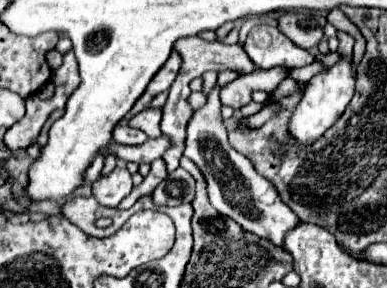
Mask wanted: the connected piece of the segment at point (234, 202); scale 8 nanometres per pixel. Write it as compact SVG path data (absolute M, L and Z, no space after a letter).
M219 86L209 94L207 104L193 112L189 124L187 124L187 140L185 140L185 156L193 160L201 172L207 178L207 190L209 190L209 202L217 212L233 218L243 230L257 234L269 242L273 242L277 248L285 248L285 236L293 228L301 224L297 214L279 198L275 186L267 182L261 174L255 172L253 164L233 150L227 142L227 130L223 126L221 114L219 114L221 102L219 102Z

